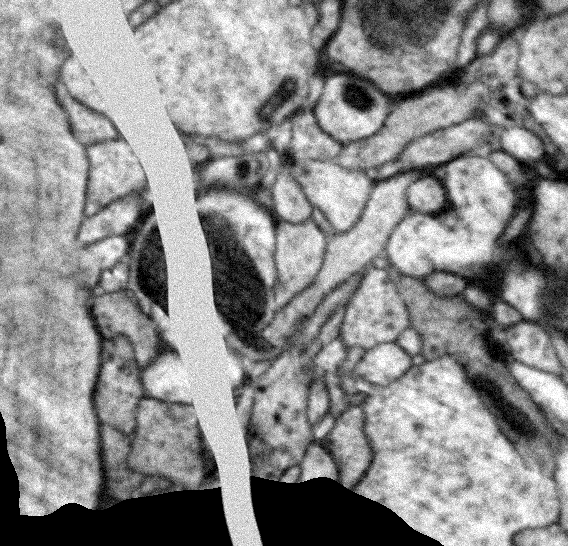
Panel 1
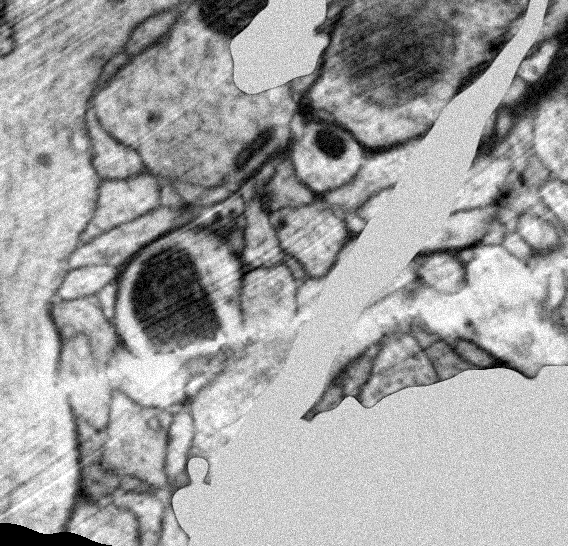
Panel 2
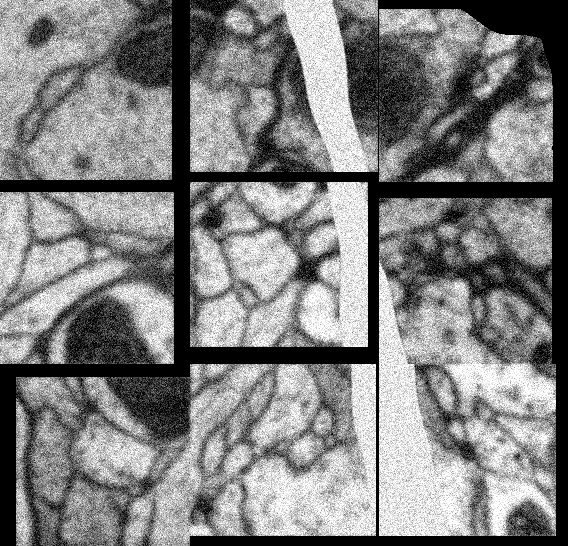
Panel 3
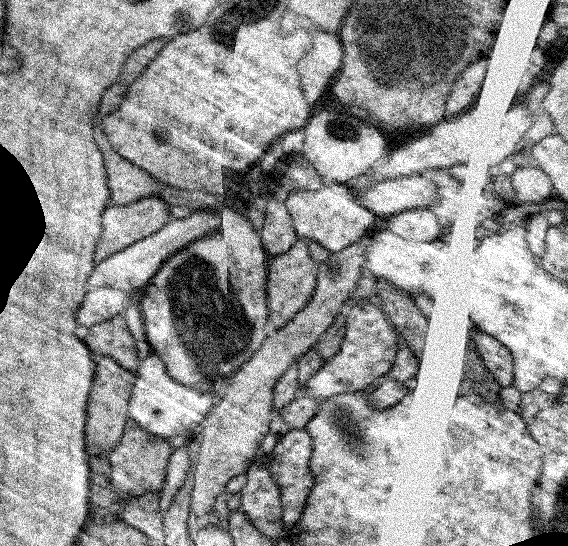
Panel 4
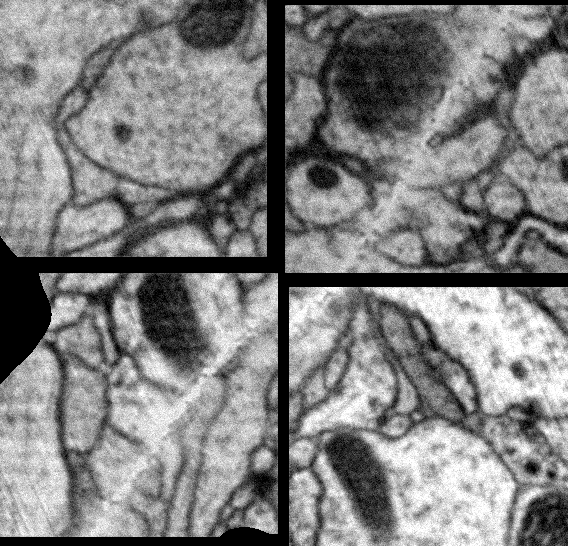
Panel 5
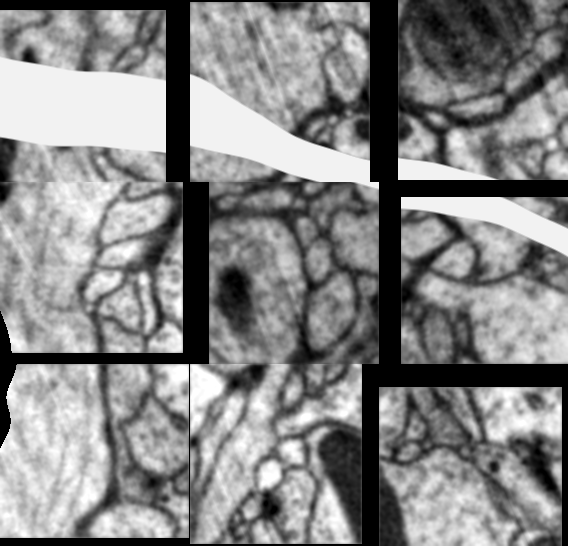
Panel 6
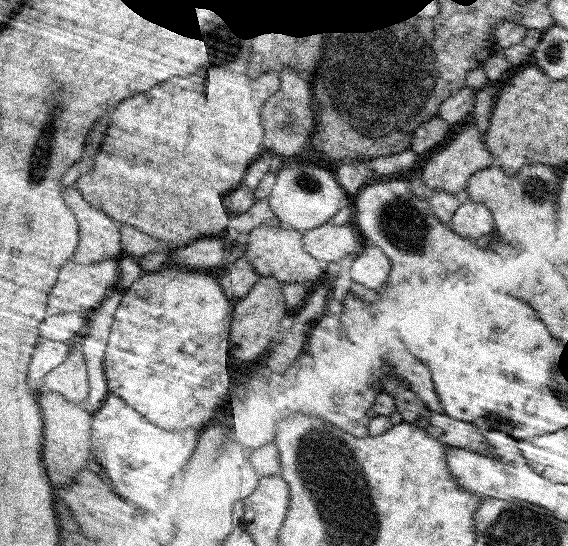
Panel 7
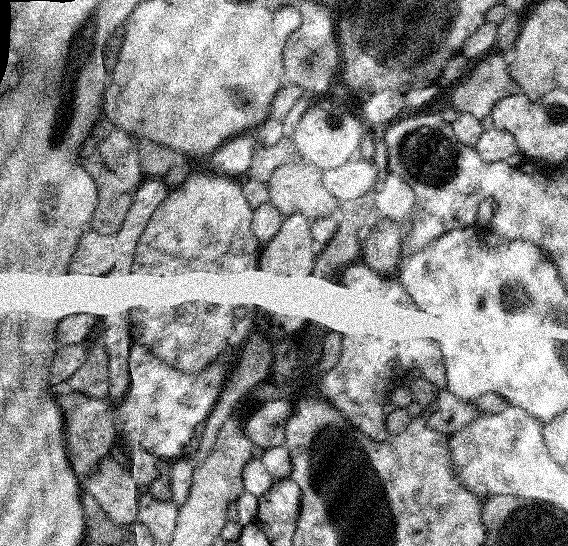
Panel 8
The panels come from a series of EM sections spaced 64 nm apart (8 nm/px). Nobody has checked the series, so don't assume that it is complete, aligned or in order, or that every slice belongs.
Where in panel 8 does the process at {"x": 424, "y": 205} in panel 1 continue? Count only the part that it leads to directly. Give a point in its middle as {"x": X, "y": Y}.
{"x": 395, "y": 201}

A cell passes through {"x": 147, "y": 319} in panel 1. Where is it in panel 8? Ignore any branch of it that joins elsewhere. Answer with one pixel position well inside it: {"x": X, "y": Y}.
{"x": 94, "y": 378}

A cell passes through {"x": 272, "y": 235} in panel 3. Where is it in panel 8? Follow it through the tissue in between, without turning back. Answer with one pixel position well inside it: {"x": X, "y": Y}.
{"x": 297, "y": 188}

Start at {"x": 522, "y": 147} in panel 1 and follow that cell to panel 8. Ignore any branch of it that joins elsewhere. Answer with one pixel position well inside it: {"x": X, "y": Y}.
{"x": 496, "y": 145}

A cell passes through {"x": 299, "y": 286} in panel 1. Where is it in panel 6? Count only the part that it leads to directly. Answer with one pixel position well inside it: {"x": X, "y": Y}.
{"x": 331, "y": 310}

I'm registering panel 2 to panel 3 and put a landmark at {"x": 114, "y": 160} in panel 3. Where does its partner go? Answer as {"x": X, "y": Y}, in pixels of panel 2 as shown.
{"x": 185, "y": 115}

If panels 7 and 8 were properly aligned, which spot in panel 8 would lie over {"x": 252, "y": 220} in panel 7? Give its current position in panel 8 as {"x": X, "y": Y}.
{"x": 276, "y": 161}

